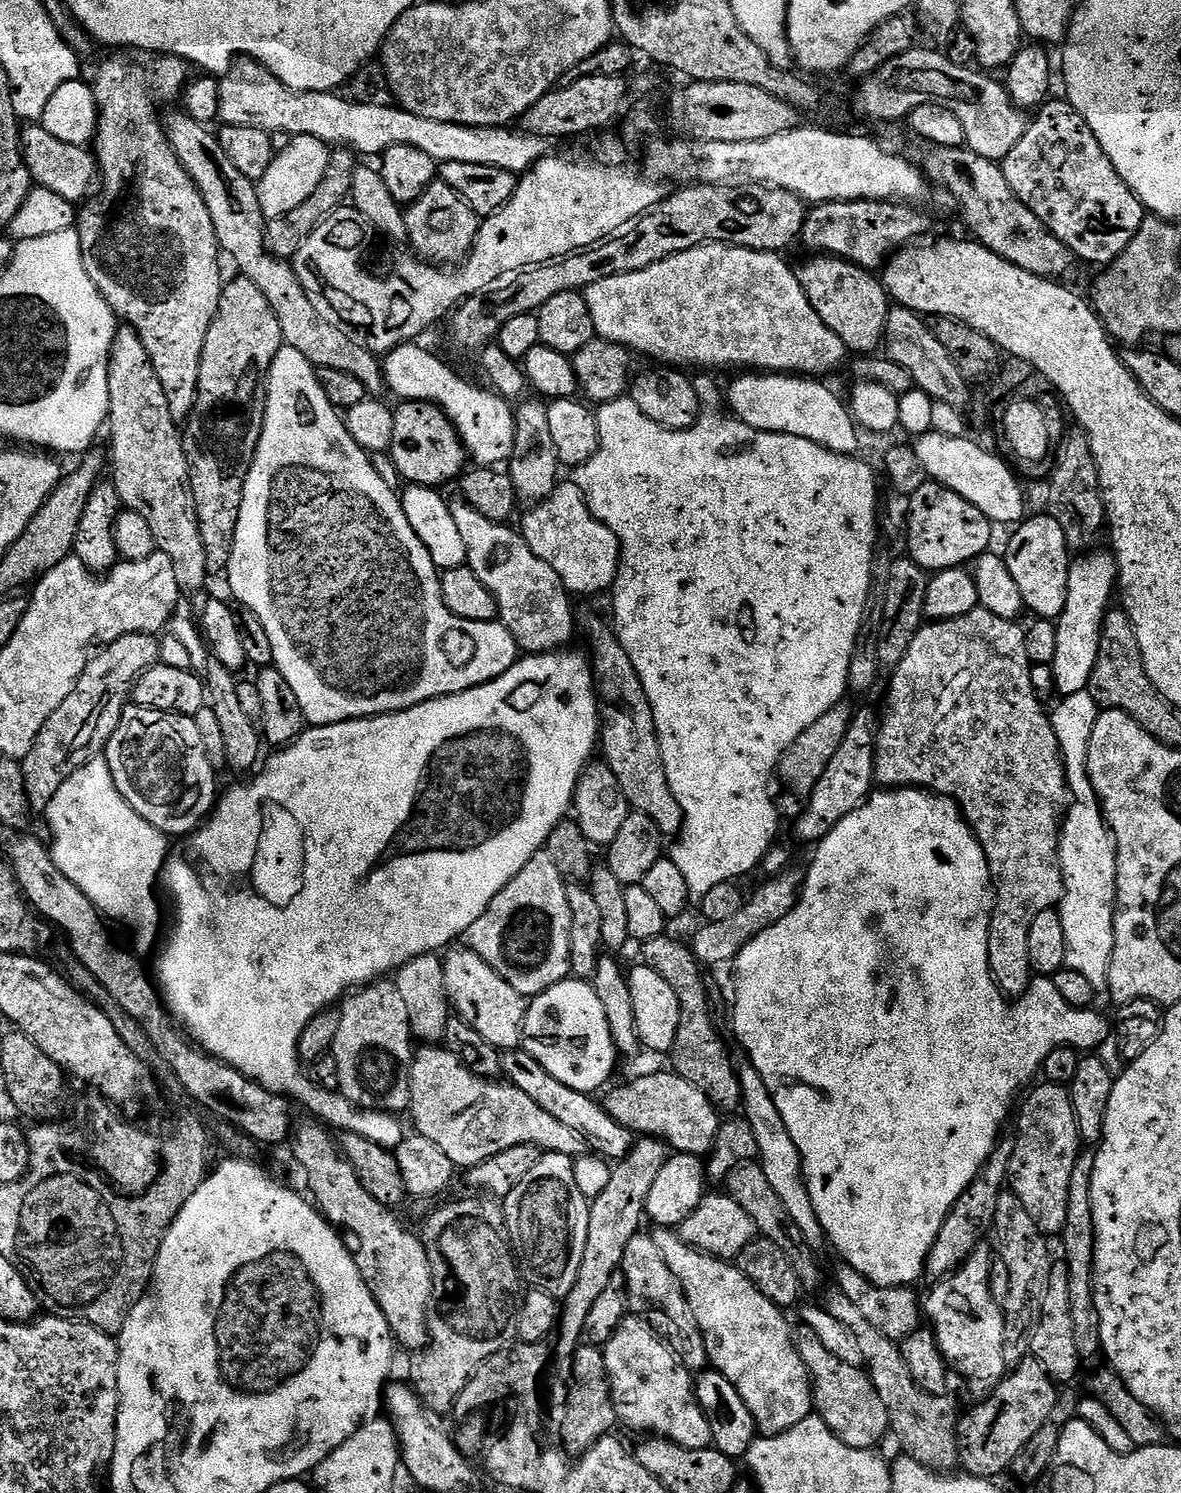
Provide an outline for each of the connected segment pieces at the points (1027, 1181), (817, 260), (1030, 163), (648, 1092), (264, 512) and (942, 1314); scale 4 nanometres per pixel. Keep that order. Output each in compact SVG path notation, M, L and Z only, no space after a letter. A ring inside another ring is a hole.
M1037 1083L1023 1100L1018 1108L1020 1121L1016 1124L1014 1158L1010 1158L1006 1184L1018 1202L1026 1206L1030 1218L1038 1222L1040 1231L1049 1238L1056 1238L1066 1226L1070 1174L1074 1174L1074 1162L1082 1151L1078 1122L1074 1118L1072 1099L1063 1084Z
M816 254L795 269L798 282L814 306L814 314L842 338L845 349L852 354L872 354L881 347L884 328L888 324L890 297L881 277L867 268L860 268L848 260L836 256Z
M1049 99L1040 105L1033 116L1036 117L1033 120L1031 117L1014 150L1010 150L1010 154L1006 154L1002 161L1010 190L1014 190L1016 197L1081 261L1089 260L1092 264L1101 264L1100 266L1111 264L1130 244L1130 238L1138 232L1146 219L1144 205L1132 193L1130 186L1126 186L1118 170L1114 170L1114 162L1106 158L1098 138L1094 138L1082 114L1078 114L1078 110L1074 110L1067 99Z
M675 1070L652 1072L629 1084L620 1084L608 1097L603 1097L604 1109L626 1130L637 1137L654 1136L665 1141L673 1153L707 1157L718 1138L722 1113L694 1082L686 1082Z
M282 347L270 366L266 387L268 401L264 429L254 454L254 462L250 466L250 474L246 478L242 510L238 514L238 526L234 534L234 554L230 554L226 579L236 595L235 603L245 604L254 610L254 614L258 614L258 622L266 626L266 634L274 650L272 664L280 671L282 678L290 682L290 690L294 690L294 698L298 698L298 706L305 721L321 728L347 720L365 720L367 716L386 716L389 712L401 712L422 702L437 700L440 696L453 696L476 688L479 684L497 680L503 672L510 670L510 666L518 659L516 640L510 630L499 622L474 622L458 618L458 614L446 606L440 585L441 569L436 568L432 561L433 553L422 546L422 538L418 538L418 534L414 534L414 526L406 522L397 489L382 482L382 474L374 470L371 455L360 448L358 442L354 442L350 430L344 425L344 416L333 406L330 398L326 398L326 390L322 390L317 369L306 358L302 358L298 350Z
M982 1242L962 1262L960 1268L945 1276L943 1280L933 1283L932 1293L926 1296L926 1316L930 1321L930 1327L936 1336L938 1346L942 1354L951 1362L952 1367L964 1377L967 1387L976 1392L987 1394L1000 1385L1000 1381L1006 1375L1006 1361L1004 1359L1004 1338L1006 1335L1006 1321L1001 1301L994 1298L992 1293L992 1266L994 1263L994 1252L987 1243Z

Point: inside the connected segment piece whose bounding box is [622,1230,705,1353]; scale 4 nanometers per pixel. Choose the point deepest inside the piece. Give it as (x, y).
(649, 1281)

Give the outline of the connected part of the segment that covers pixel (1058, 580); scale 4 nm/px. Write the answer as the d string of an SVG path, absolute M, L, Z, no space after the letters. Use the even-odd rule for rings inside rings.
M1031 516L1013 531L1017 532L1009 538L1008 549L1003 549L1002 555L1022 594L1025 609L1048 622L1054 622L1062 614L1062 610L1066 610L1070 567L1068 539L1066 534L1062 534L1062 526L1058 526L1053 516Z

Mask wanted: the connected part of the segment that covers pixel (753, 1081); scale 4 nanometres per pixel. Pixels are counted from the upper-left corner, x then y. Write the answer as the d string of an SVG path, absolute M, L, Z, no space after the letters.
M751 1064L739 1065L740 1099L742 1114L750 1122L754 1130L754 1139L758 1141L760 1151L758 1163L766 1173L770 1186L778 1193L782 1206L786 1206L790 1218L794 1218L794 1226L802 1230L802 1238L813 1250L825 1247L826 1237L822 1230L822 1222L818 1222L818 1214L814 1210L814 1202L808 1193L808 1182L802 1166L802 1158L798 1154L798 1146L794 1146L794 1138L790 1138L790 1130L786 1130L786 1122L782 1122L782 1114L778 1114L778 1106L774 1106L774 1098L770 1098L770 1090L766 1090L766 1082L762 1082L762 1074L754 1070Z

